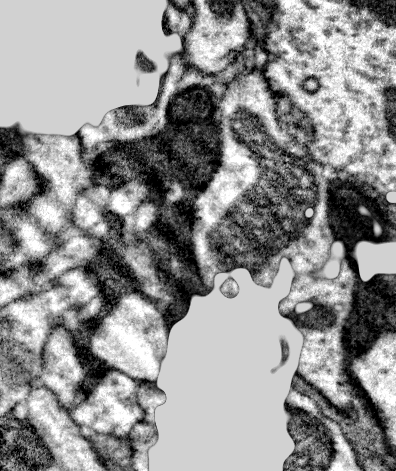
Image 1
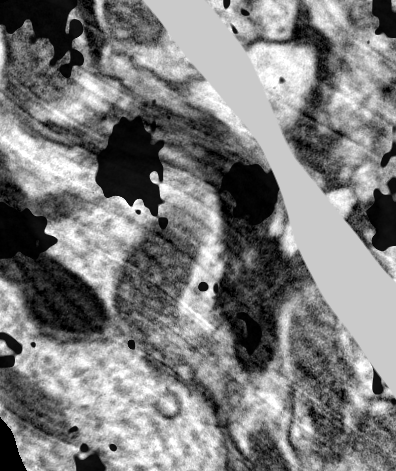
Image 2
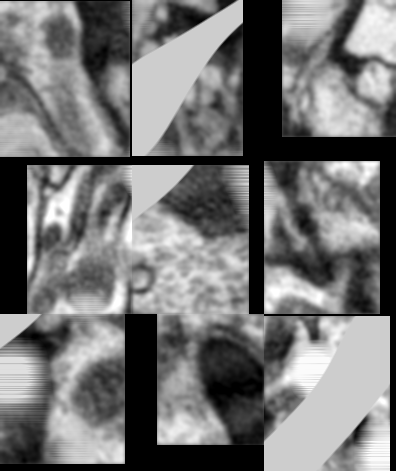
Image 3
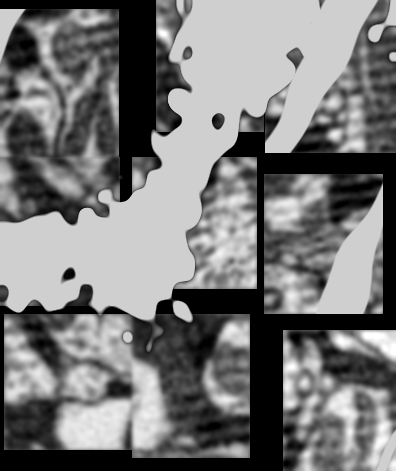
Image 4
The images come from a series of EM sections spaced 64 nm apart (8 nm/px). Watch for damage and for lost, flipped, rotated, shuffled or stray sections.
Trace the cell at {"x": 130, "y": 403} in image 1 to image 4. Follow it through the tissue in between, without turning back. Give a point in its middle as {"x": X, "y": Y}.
{"x": 86, "y": 381}

